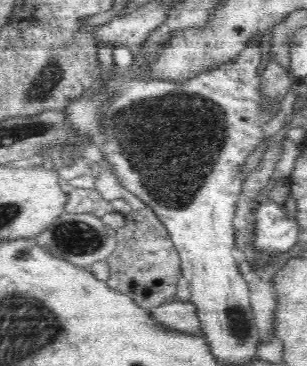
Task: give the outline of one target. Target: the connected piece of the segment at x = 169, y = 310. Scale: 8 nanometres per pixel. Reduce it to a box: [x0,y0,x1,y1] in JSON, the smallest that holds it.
[150,298,204,337]

